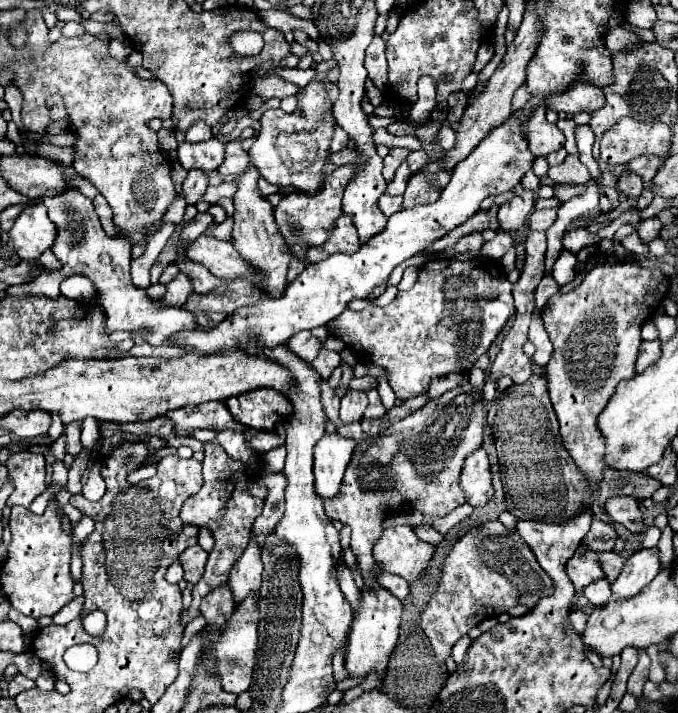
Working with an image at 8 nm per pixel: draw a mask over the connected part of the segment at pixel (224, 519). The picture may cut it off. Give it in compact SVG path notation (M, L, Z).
M205 444L205 460L203 460L203 480L205 480L205 484L203 484L199 494L195 494L193 498L189 498L183 504L179 516L185 524L199 526L199 528L209 528L213 532L213 538L215 538L215 548L209 552L209 560L207 560L207 566L205 566L203 578L193 588L191 608L181 614L181 624L183 626L187 626L199 614L201 598L205 594L209 594L213 588L217 588L221 582L227 582L231 566L237 562L237 558L243 554L243 550L249 542L253 522L261 514L261 506L263 506L261 498L253 498L247 492L247 480L251 476L255 476L255 474L251 470L247 470L247 466L243 462L231 460L221 450L219 444Z

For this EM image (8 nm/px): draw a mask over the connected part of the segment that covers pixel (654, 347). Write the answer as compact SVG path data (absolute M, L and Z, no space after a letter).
M657 340L643 342L641 348L639 348L639 358L635 362L635 370L637 372L643 372L645 368L653 366L653 362L659 360L659 356L661 356L661 344Z

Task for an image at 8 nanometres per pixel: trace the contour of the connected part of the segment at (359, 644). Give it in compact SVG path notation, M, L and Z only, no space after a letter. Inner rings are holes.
M377 584L369 590L363 590L361 608L353 620L349 642L347 642L347 654L345 654L345 668L351 678L367 678L371 672L377 672L381 678L385 678L387 662L399 638L399 620L401 620L399 598L379 588Z

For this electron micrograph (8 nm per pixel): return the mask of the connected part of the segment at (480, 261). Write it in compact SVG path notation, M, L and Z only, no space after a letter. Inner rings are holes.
M433 258L421 266L419 278L411 290L399 292L389 306L367 306L365 310L345 310L333 322L327 324L329 334L343 340L363 364L375 364L387 372L387 380L399 400L409 400L429 390L433 378L447 376L451 372L467 372L473 368L477 358L485 354L491 342L507 324L509 316L515 312L511 282L499 264L487 258L473 258L467 262L455 258ZM471 290L495 290L493 298L473 296Z

